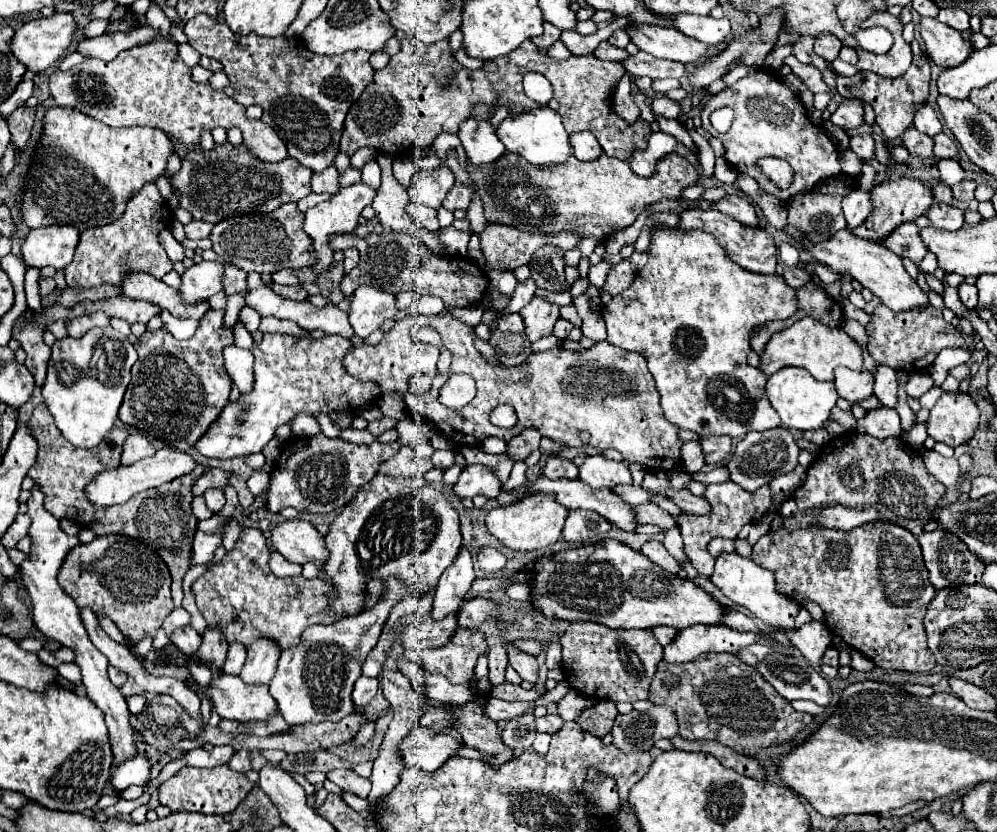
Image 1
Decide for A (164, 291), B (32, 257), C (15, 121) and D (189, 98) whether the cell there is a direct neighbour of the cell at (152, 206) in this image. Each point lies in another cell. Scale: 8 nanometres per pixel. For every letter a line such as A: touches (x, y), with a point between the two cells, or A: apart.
A: touches (141, 272)
B: touches (75, 249)
C: apart
D: apart

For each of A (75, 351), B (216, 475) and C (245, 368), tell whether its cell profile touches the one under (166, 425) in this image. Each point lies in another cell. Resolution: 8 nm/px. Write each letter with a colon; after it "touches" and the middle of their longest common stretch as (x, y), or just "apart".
A: touches (130, 378)
B: apart
C: touches (223, 362)

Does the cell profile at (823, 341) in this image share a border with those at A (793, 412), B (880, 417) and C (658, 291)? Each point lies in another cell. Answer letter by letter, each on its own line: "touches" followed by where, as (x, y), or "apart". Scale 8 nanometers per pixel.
A: touches (801, 368)
B: apart
C: touches (762, 372)

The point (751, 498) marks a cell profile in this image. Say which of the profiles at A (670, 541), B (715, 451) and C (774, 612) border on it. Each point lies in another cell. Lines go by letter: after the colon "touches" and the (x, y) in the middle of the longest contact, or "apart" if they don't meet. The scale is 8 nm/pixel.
A: touches (682, 542)
B: apart
C: touches (713, 567)

